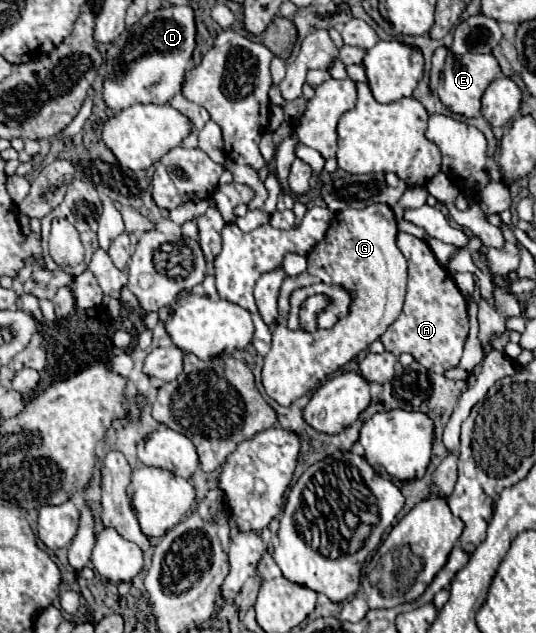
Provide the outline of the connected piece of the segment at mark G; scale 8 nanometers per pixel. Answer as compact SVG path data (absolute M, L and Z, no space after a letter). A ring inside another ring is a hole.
M370 205L364 209L338 211L326 231L326 237L308 253L308 267L296 277L286 277L278 297L278 325L272 333L272 351L264 357L262 385L266 393L280 405L314 391L326 377L350 363L360 351L368 349L398 319L406 293L406 259L396 247L398 225L388 205ZM314 283L330 283L344 287L352 303L348 315L340 317L332 329L322 331L290 331L286 321L290 313L290 295Z

